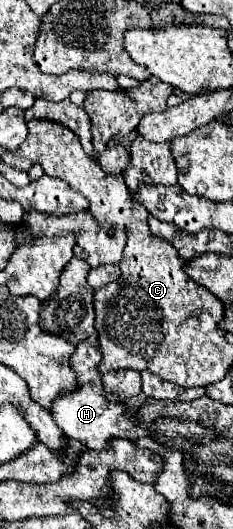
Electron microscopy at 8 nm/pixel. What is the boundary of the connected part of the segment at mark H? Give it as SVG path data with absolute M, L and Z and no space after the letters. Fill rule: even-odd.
M79 343L77 351L71 355L69 359L69 367L73 367L75 375L77 375L77 389L71 391L69 395L59 395L53 401L51 407L51 415L53 421L57 423L57 427L61 427L61 431L65 431L67 437L73 437L81 443L85 443L89 449L101 451L105 449L107 441L113 437L123 437L123 439L139 439L149 435L151 429L143 429L141 423L135 423L133 415L127 415L121 401L113 401L109 403L105 399L105 391L103 391L103 383L101 383L101 373L97 369L101 361L101 351L89 343Z

